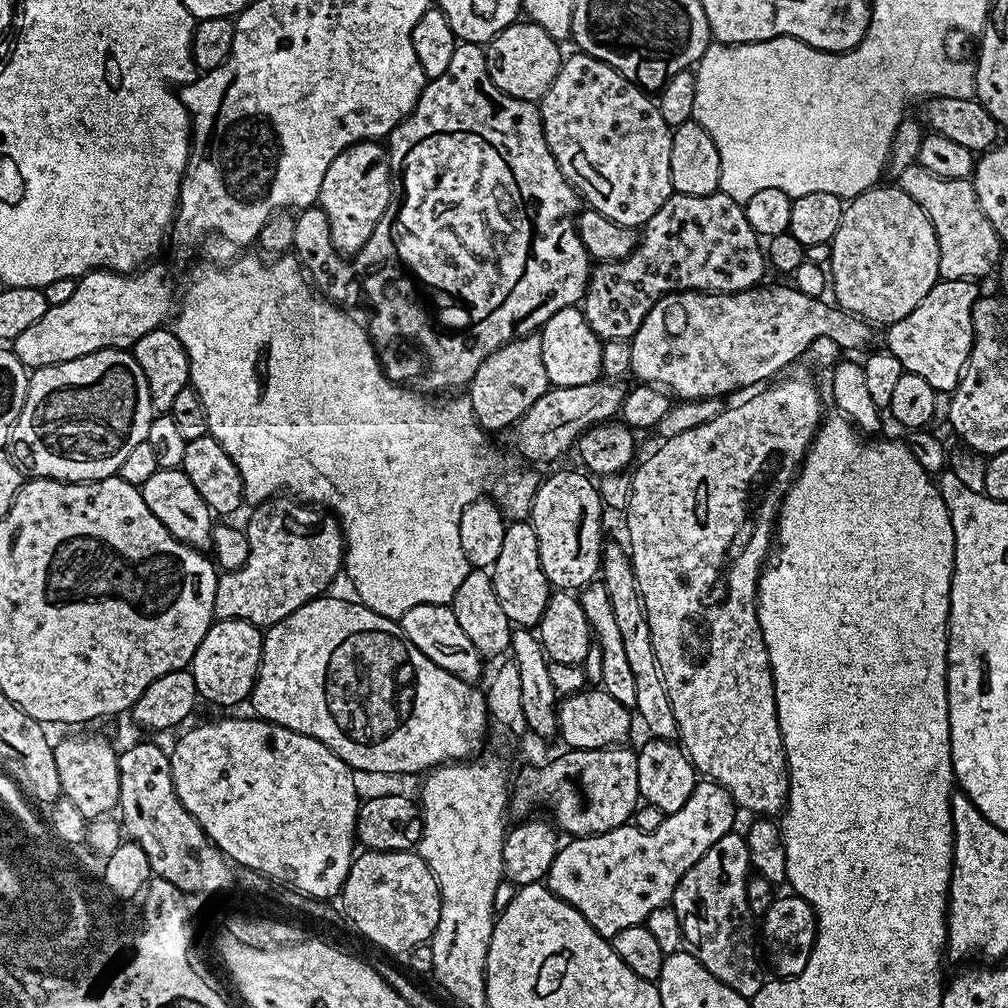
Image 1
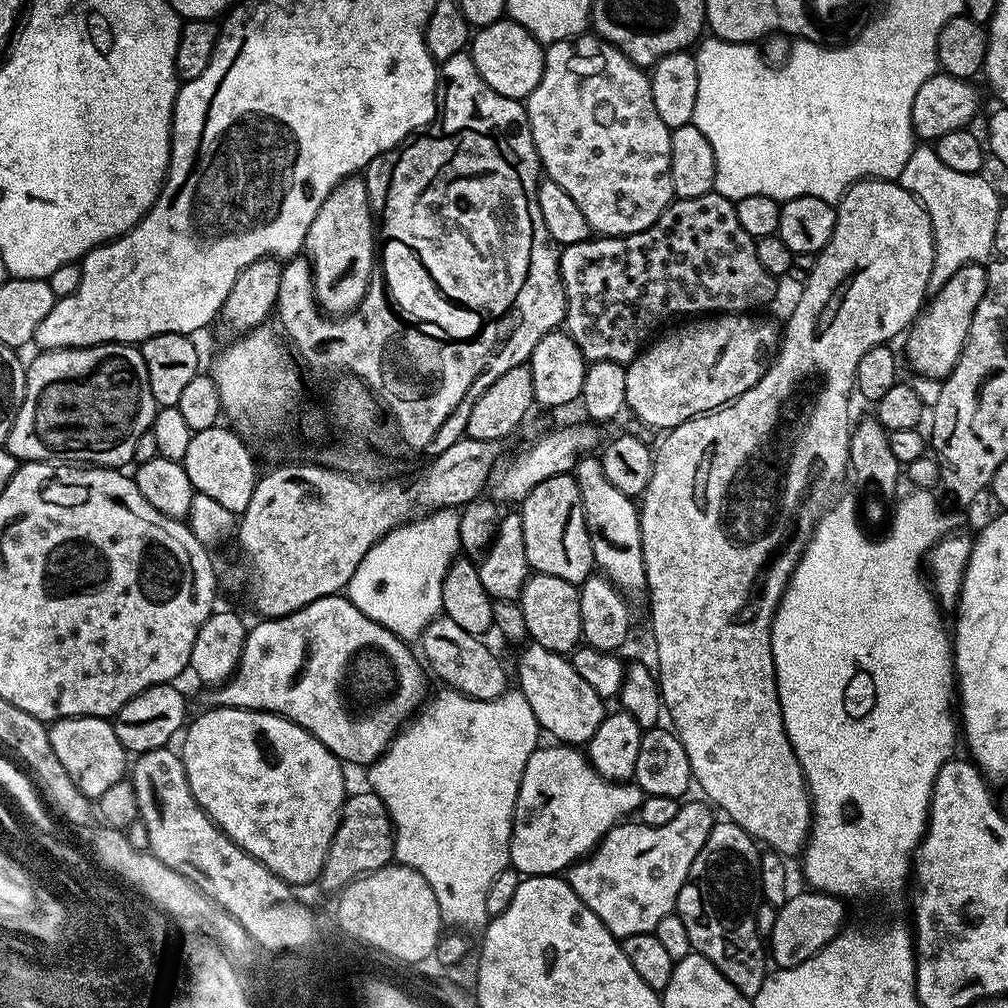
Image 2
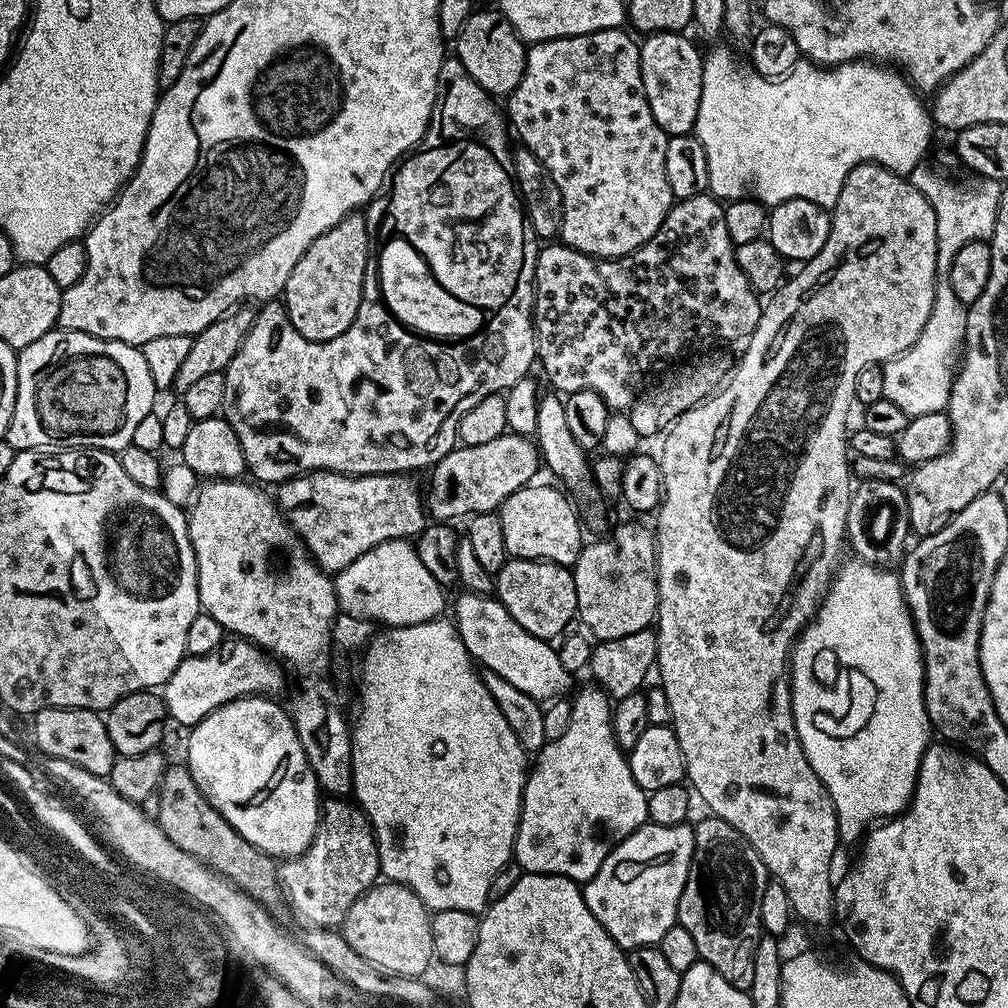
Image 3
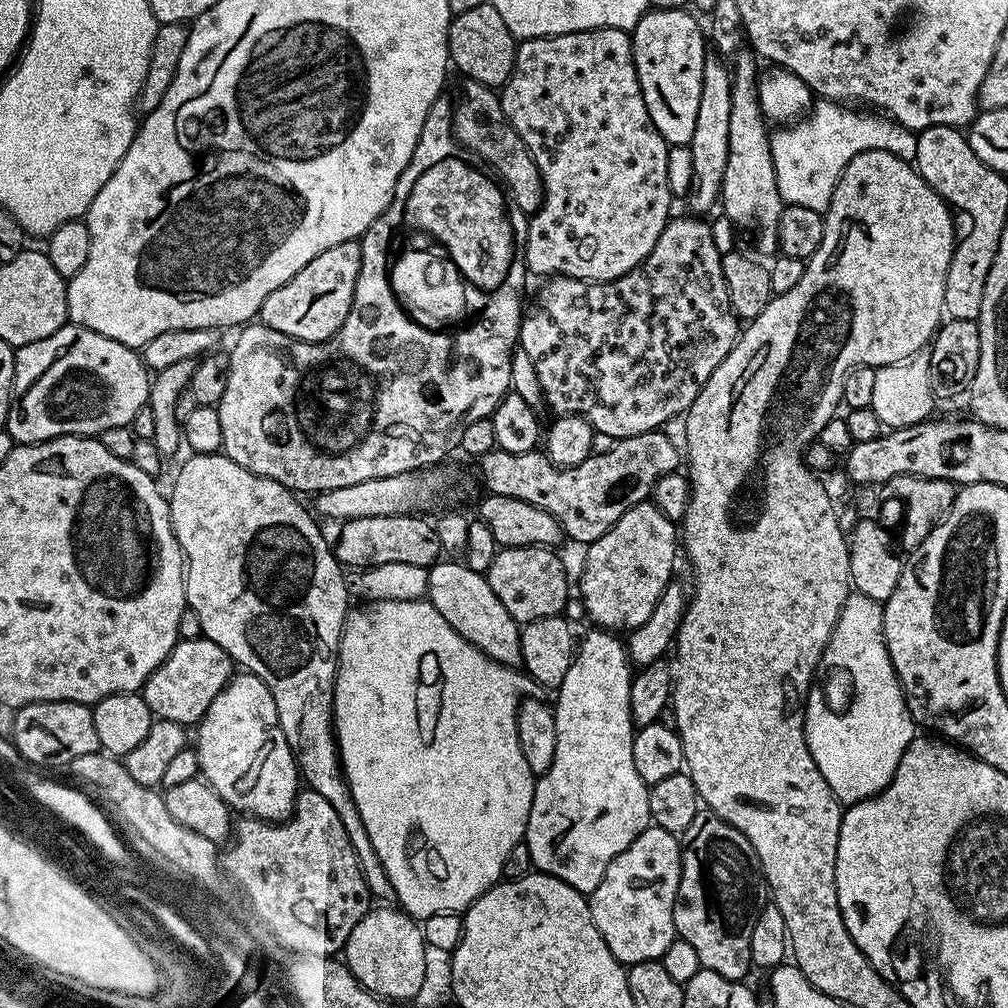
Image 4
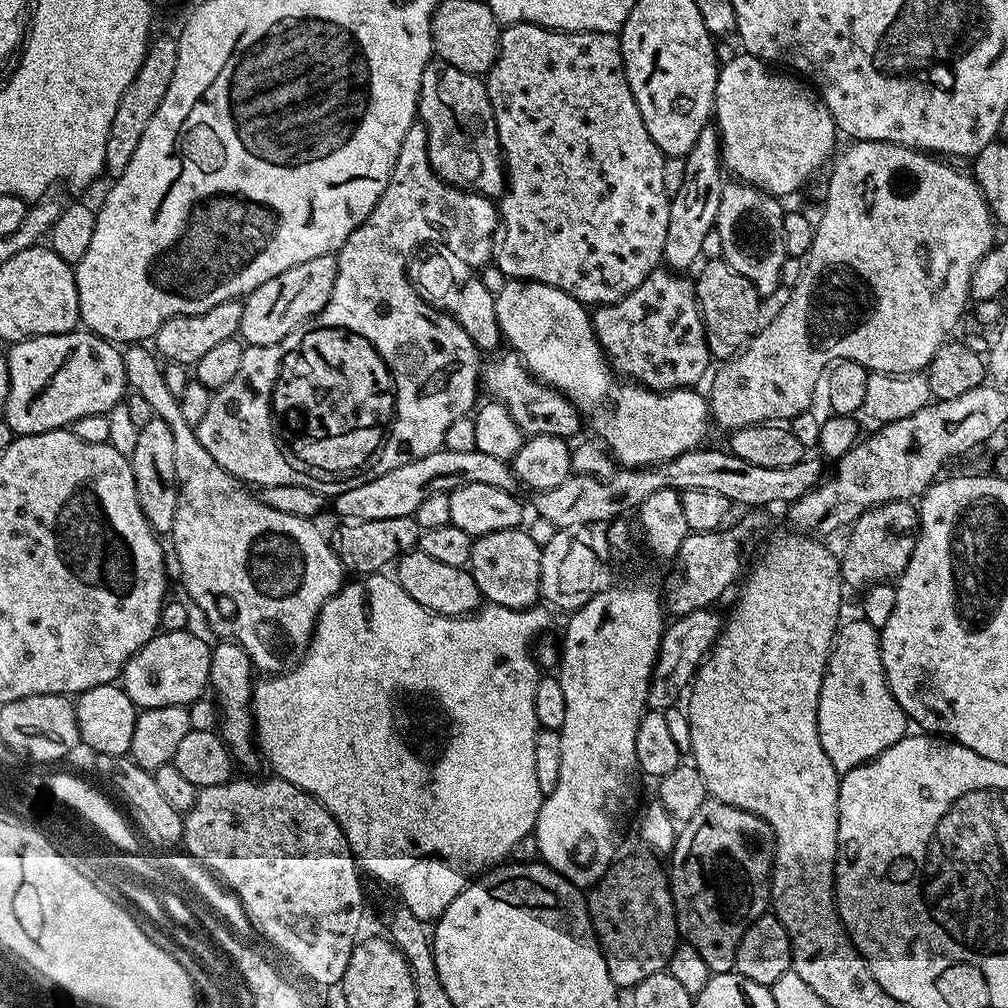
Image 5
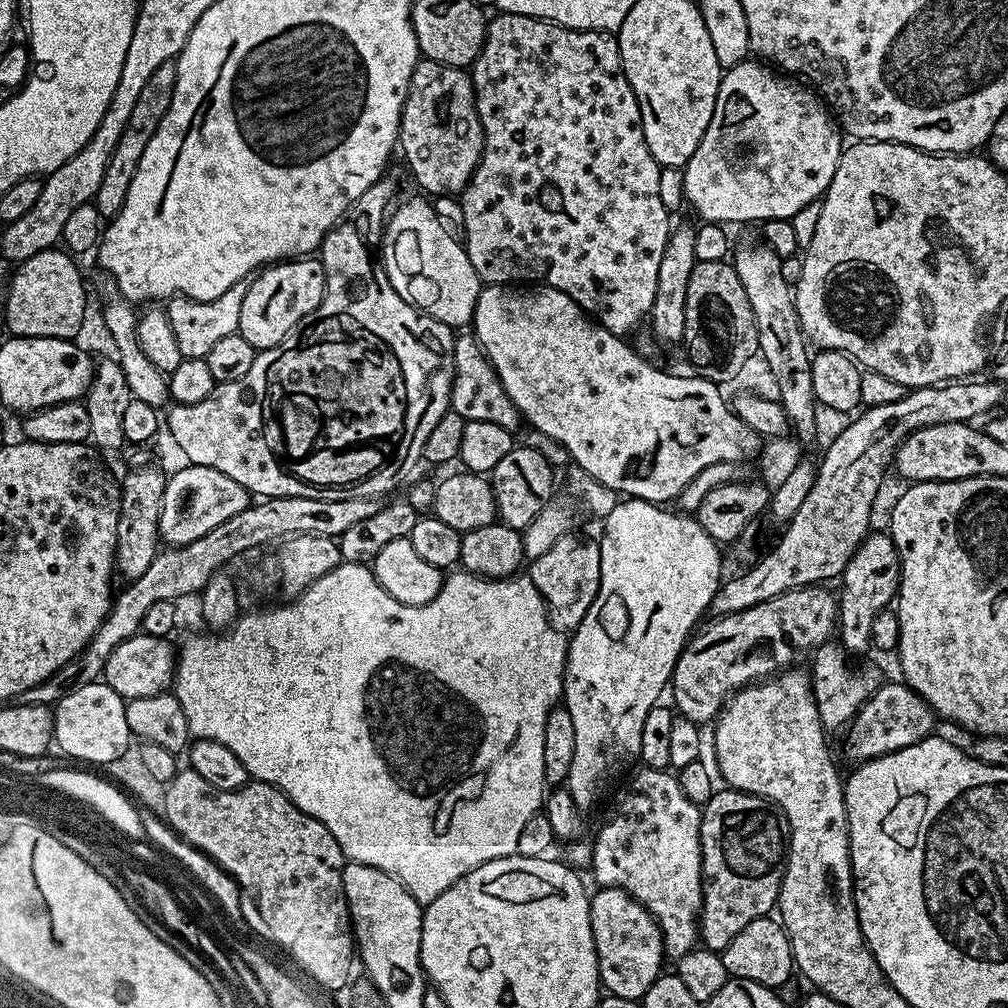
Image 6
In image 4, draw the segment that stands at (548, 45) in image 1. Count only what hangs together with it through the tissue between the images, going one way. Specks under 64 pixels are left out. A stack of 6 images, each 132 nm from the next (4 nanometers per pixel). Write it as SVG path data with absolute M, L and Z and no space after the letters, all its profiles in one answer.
M490 2L474 10L455 13L448 28L448 55L451 63L469 80L477 80L496 90L506 83L516 61L517 39L510 34L502 14Z

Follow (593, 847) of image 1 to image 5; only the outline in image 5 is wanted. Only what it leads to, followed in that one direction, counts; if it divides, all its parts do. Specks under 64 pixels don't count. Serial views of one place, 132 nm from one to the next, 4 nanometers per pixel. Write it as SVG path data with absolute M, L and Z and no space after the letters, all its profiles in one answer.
M647 855L621 859L587 897L592 928L606 958L606 970L610 970L610 978L620 990L631 990L642 978L665 971L678 943L669 873L655 855Z

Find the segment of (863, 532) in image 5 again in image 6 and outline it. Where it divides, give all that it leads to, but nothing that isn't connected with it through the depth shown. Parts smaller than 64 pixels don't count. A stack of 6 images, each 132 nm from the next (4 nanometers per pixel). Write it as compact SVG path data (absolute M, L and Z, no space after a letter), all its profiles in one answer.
M869 531L850 558L842 583L844 589L838 592L838 643L849 654L869 651L874 618L895 601L900 590L900 555L892 544L891 535Z

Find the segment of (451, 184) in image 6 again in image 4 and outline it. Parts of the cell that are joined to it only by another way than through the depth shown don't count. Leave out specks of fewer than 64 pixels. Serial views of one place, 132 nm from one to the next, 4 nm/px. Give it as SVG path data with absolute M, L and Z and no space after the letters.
M465 79L463 83L460 97L454 100L452 109L452 135L456 143L469 153L477 152L485 160L483 163L502 181L514 208L516 203L515 211L532 217L544 204L544 179L526 142L522 142L518 130L514 130L506 118L500 97L493 89L477 80Z

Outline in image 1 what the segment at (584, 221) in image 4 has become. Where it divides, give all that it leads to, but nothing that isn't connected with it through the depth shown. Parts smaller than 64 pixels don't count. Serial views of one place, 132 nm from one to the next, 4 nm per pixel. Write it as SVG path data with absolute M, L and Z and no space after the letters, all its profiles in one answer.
M576 50L561 63L558 74L544 99L539 101L546 142L564 177L580 193L583 203L618 222L624 228L643 229L658 210L674 195L670 178L672 129L662 118L660 105L649 93L630 82L614 66Z

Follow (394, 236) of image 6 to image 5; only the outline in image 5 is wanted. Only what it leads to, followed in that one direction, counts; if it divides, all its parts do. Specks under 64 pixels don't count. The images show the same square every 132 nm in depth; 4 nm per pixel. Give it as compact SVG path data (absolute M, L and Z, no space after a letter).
M447 247L436 248L433 252L426 253L417 264L416 261L409 263L408 281L412 283L416 295L429 307L438 308L441 312L453 316L481 353L492 354L488 352L494 351L502 344L493 289L488 289L476 277L473 269L469 268L466 262L462 262L462 258L458 258L455 247Z

